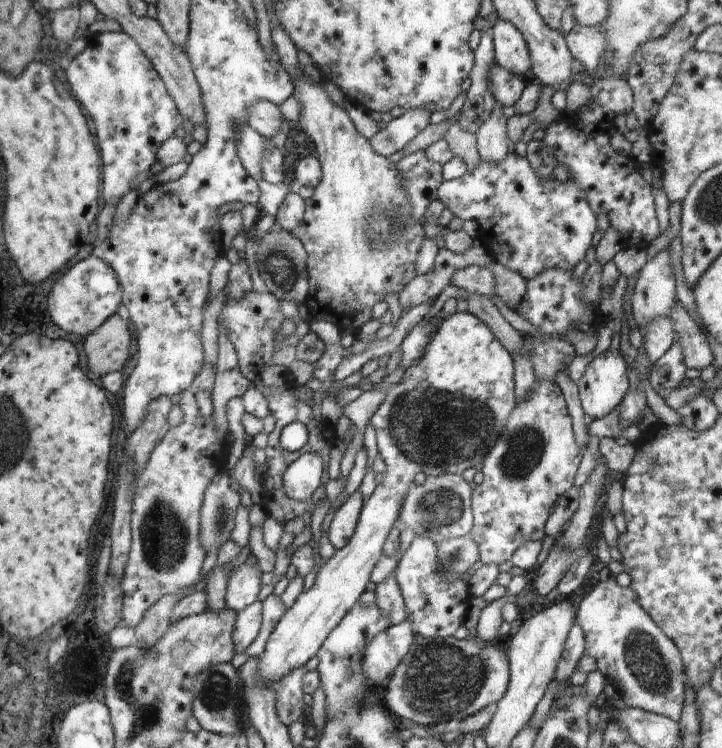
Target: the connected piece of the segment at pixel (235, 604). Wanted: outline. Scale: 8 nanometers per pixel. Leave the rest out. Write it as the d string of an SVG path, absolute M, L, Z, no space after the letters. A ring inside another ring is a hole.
M241 564L227 578L225 603L228 609L241 611L257 601L257 596L262 588L261 574L258 565L256 567Z

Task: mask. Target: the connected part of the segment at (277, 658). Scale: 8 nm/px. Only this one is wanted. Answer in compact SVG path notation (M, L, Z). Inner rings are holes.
M456 311L455 314L448 315L443 319L441 325L437 328L437 331L426 345L422 356L418 360L415 360L411 367L405 368L402 380L390 387L384 402L369 420L370 424L372 424L376 430L377 446L379 450L378 456L381 457L386 464L385 471L383 472L384 480L375 488L372 495L363 502L359 519L355 526L355 531L350 537L350 540L320 567L314 585L309 590L306 590L306 592L302 592L289 609L285 609L285 613L282 615L282 618L280 618L273 632L267 639L264 652L261 652L260 656L257 657L259 662L258 676L263 681L272 686L272 684L277 683L280 679L283 679L295 669L304 667L308 660L317 656L317 652L320 650L322 643L328 638L328 634L338 626L338 623L344 616L346 616L346 613L357 603L359 596L366 590L366 584L370 582L370 575L374 565L378 562L380 556L383 555L383 544L390 529L394 527L397 522L401 500L405 499L410 486L414 484L414 476L416 476L418 472L424 472L427 476L438 476L448 472L454 472L455 475L462 474L462 472L464 472L466 468L470 468L470 466L478 466L478 470L480 470L480 464L482 464L482 460L484 460L484 452L490 451L492 445L497 441L497 438L500 436L500 430L504 428L506 420L508 420L510 413L514 410L514 407L518 402L515 395L514 373L515 370L511 354L500 344L500 342L498 342L498 340L496 340L492 331L477 316L474 316L468 311Z

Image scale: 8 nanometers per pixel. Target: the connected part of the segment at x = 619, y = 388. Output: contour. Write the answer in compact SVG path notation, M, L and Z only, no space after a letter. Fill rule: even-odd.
M607 350L594 357L577 382L582 410L593 419L602 418L620 404L628 392L631 370L619 351Z

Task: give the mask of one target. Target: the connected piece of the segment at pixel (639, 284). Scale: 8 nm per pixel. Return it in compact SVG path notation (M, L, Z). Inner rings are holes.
M669 250L660 251L641 268L632 294L632 316L642 328L649 320L666 317L677 300Z

